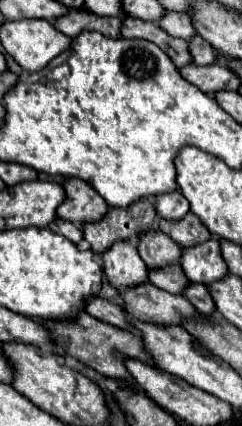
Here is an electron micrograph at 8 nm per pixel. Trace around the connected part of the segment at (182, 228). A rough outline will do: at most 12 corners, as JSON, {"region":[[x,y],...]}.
{"region":[[192,212],[158,222],[182,248],[212,238]]}

